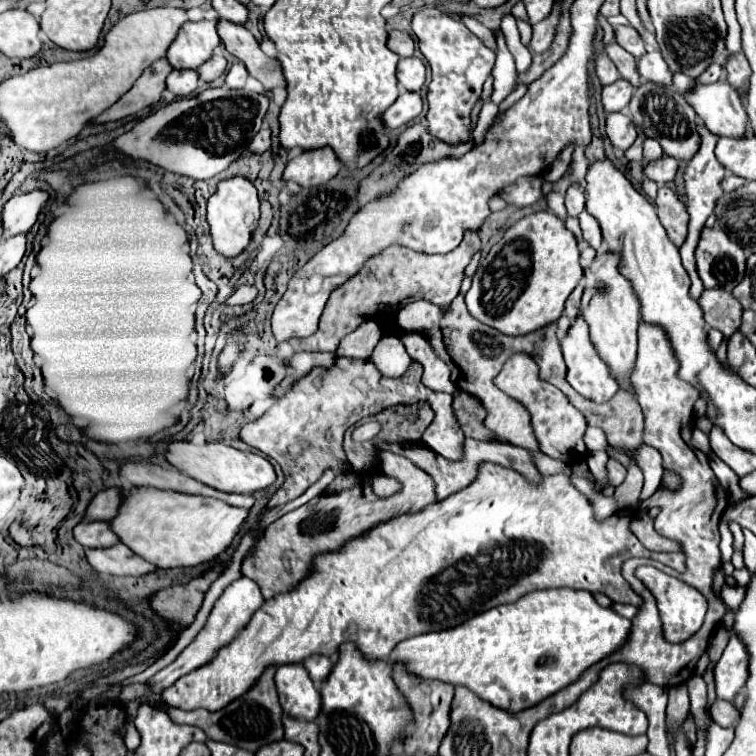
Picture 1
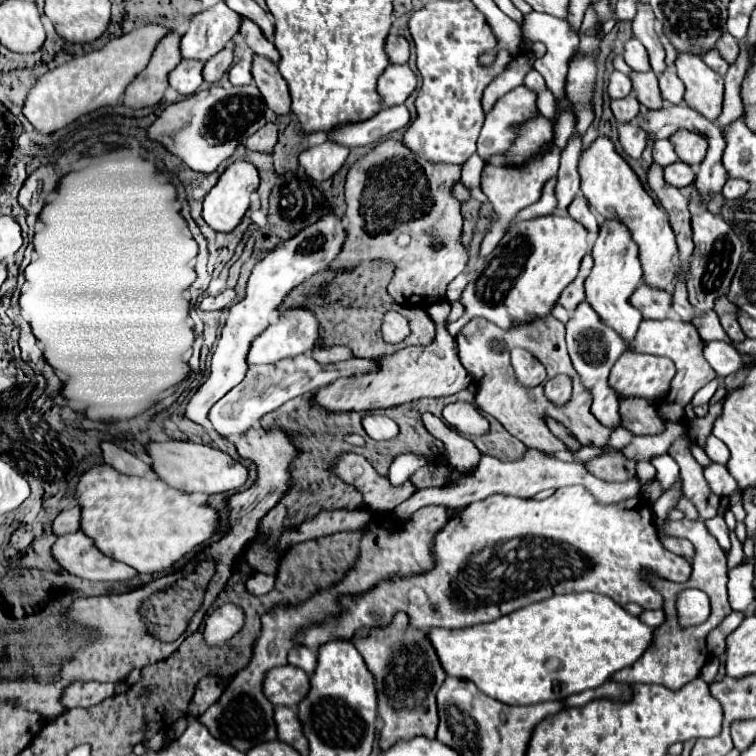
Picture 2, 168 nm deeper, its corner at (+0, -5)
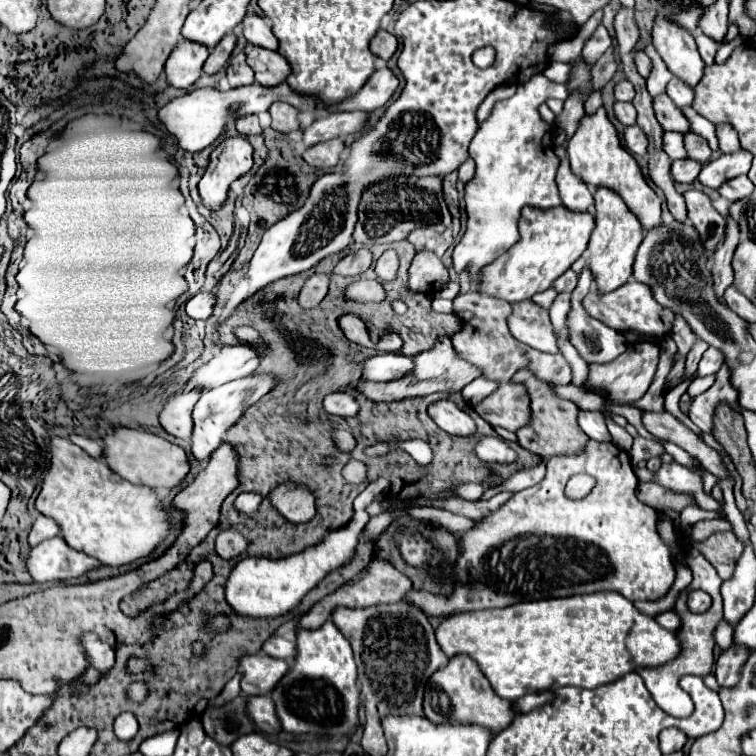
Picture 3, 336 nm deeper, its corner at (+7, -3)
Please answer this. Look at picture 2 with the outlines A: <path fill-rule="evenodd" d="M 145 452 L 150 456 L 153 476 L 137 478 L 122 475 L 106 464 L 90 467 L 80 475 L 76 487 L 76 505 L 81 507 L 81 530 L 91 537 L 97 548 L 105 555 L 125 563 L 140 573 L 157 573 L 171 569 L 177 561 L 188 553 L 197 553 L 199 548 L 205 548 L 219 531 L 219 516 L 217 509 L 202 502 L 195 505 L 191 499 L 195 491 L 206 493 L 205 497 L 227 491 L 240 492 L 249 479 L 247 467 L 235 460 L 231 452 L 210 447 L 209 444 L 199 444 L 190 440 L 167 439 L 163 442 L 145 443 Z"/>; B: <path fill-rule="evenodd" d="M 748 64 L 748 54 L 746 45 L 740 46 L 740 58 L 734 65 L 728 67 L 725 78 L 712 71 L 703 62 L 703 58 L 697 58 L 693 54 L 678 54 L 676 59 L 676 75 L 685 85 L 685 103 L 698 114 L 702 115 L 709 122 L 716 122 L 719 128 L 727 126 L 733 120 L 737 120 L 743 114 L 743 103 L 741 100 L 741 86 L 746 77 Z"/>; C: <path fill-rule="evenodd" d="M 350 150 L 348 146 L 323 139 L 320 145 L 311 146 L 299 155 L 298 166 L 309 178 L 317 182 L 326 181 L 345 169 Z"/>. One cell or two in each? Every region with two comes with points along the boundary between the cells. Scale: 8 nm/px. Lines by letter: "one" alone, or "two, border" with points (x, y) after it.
A: two, border (154, 475), (164, 480), (170, 486), (192, 495)
B: two, border (724, 78), (723, 108), (716, 121)
C: one

